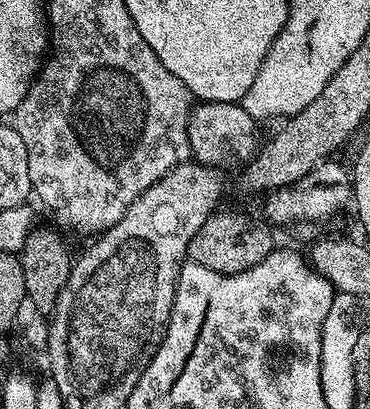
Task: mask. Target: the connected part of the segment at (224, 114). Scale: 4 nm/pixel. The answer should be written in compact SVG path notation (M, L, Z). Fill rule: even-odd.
M201 102L190 111L188 146L190 157L203 166L226 168L236 162L248 164L259 150L258 119L253 118L236 102Z

